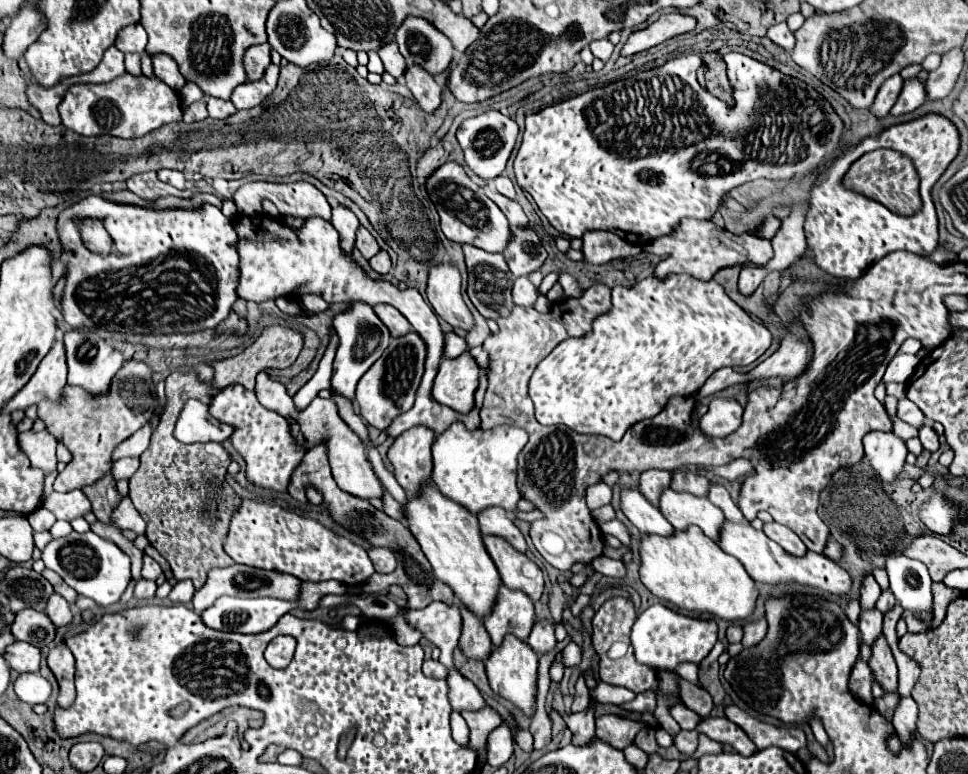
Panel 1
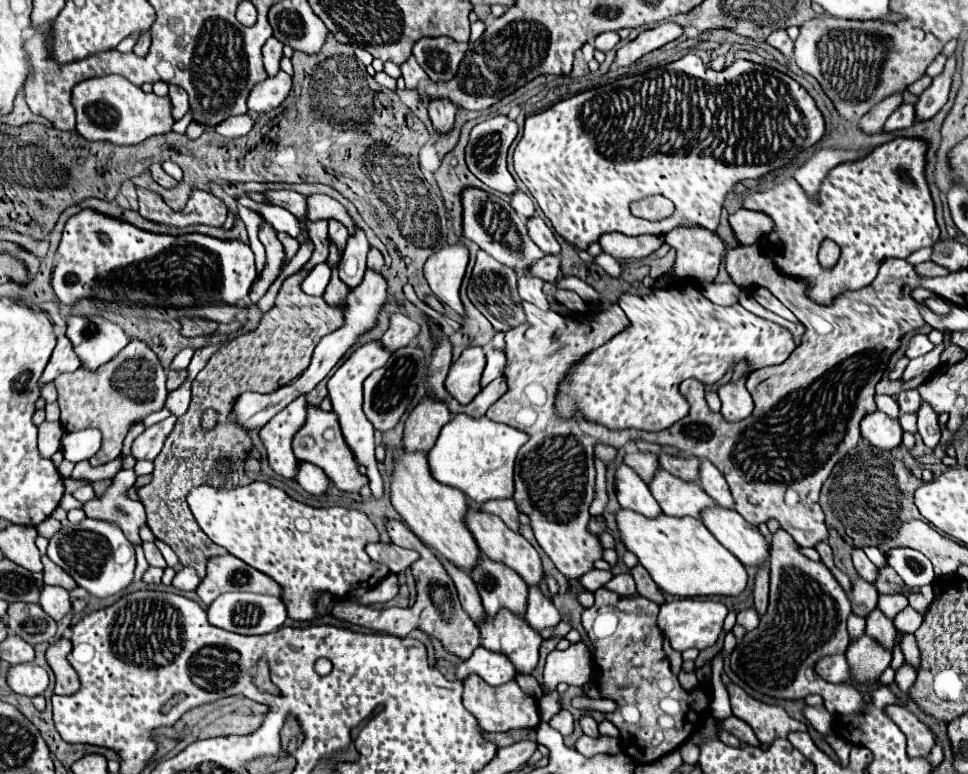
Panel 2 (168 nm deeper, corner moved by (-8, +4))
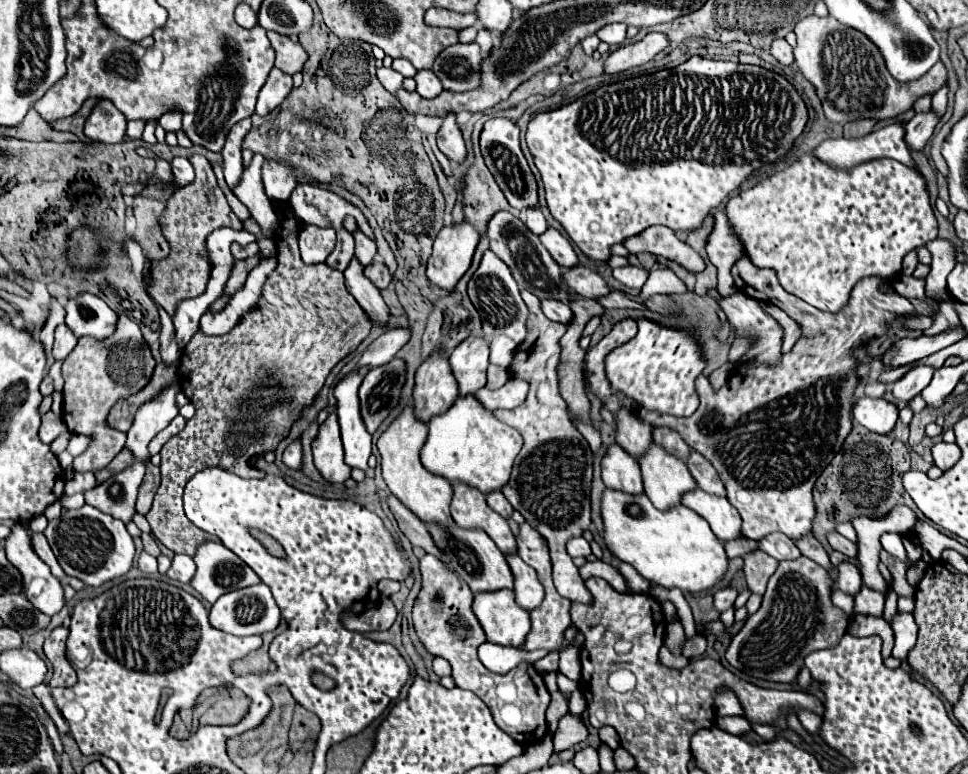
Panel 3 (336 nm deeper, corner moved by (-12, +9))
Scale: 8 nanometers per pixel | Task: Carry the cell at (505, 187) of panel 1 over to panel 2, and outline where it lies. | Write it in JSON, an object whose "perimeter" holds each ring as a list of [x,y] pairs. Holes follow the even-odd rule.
{"perimeter":[[[515,191],[515,193],[509,197],[509,201],[511,201],[511,207],[513,207],[519,215],[523,215],[523,217],[531,217],[531,215],[535,213],[535,207],[533,207],[531,197],[525,195],[523,191]]]}

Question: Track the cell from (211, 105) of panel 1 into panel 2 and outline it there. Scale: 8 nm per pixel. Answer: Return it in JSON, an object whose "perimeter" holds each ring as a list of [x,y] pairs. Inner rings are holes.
{"perimeter":[[[233,115],[229,119],[225,119],[225,123],[217,123],[215,131],[223,137],[235,139],[235,137],[243,137],[251,131],[253,127],[253,119],[249,115]]]}

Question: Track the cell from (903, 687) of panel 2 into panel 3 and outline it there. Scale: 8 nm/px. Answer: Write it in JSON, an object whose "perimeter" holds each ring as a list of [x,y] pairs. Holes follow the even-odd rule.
{"perimeter":[[[897,612],[893,616],[893,620],[889,622],[889,626],[893,628],[893,634],[895,634],[895,646],[893,646],[891,656],[895,656],[899,660],[905,660],[907,652],[915,646],[917,624],[915,624],[915,620],[913,620],[911,614]]]}

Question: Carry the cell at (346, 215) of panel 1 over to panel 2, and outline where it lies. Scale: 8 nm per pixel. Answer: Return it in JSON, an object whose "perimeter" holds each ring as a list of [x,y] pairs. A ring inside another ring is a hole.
{"perimeter":[[[355,227],[355,233],[349,235],[347,247],[343,251],[343,259],[339,265],[339,277],[353,289],[361,283],[363,273],[367,269],[365,257],[369,253],[369,241],[365,237],[365,231]]]}

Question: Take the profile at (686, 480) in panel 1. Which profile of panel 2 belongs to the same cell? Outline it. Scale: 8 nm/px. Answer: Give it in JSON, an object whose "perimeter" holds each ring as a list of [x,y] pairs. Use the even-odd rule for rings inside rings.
{"perimeter":[[[661,453],[659,463],[665,471],[671,475],[683,479],[683,481],[697,481],[697,471],[699,471],[699,459],[697,457],[671,457]]]}

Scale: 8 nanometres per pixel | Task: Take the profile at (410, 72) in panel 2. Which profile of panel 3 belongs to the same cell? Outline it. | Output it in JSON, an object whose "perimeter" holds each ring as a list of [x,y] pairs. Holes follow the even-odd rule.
{"perimeter":[[[421,70],[421,72],[417,72],[415,82],[417,82],[417,94],[419,94],[421,98],[435,98],[435,96],[441,94],[441,90],[443,90],[441,80],[439,80],[431,70]]]}

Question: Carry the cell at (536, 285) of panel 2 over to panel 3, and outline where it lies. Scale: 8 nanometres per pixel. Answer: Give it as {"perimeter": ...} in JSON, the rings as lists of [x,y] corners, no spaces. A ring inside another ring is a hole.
{"perimeter":[[[543,300],[541,302],[541,310],[543,314],[553,320],[553,322],[561,322],[561,324],[569,324],[573,320],[573,312],[569,308],[569,304],[565,302],[557,302],[557,300]]]}

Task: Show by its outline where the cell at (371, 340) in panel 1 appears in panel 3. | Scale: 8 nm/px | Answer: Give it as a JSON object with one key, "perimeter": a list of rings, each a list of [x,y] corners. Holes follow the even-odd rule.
{"perimeter":[[[353,370],[335,386],[337,398],[337,416],[341,426],[345,462],[351,468],[367,470],[367,460],[371,456],[371,434],[365,430],[365,424],[359,414],[359,384],[367,372]]]}

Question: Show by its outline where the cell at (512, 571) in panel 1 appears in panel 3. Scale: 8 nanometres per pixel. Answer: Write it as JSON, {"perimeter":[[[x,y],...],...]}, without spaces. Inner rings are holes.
{"perimeter":[[[451,482],[451,486],[451,516],[455,524],[461,528],[481,528],[503,554],[517,554],[515,536],[511,534],[507,520],[487,506],[485,494],[473,486],[465,486],[463,482]]]}

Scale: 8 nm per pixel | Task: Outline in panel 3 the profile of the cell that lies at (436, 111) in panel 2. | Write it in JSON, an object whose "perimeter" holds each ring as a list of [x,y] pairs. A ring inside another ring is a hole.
{"perimeter":[[[447,114],[443,116],[445,122],[441,126],[441,130],[437,132],[437,144],[439,150],[453,162],[461,164],[467,160],[467,146],[463,140],[463,134],[455,122],[455,114]]]}

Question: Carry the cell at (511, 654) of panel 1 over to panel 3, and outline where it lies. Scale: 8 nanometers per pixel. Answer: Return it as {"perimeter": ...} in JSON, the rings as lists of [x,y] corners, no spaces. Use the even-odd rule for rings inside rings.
{"perimeter":[[[513,590],[475,594],[471,610],[483,626],[487,640],[493,644],[517,648],[531,630],[529,612],[517,606]]]}

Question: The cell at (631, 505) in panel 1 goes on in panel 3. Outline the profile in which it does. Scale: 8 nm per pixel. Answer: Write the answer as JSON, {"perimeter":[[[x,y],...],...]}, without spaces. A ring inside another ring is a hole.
{"perimeter":[[[611,444],[601,460],[601,478],[607,488],[621,490],[627,494],[643,492],[639,462],[633,460],[633,456],[617,444]]]}

